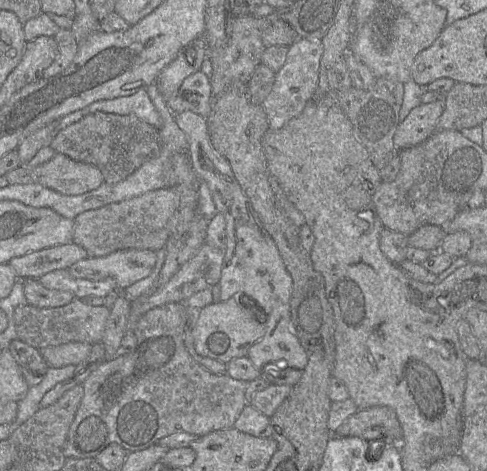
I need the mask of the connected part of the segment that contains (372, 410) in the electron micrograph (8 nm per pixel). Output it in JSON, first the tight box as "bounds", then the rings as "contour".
{"bounds":[332,405,401,442],"contour":[[[381,405],[357,410],[332,433],[338,437],[361,437],[370,429],[380,429],[387,438],[400,442],[401,425],[395,411]]]}

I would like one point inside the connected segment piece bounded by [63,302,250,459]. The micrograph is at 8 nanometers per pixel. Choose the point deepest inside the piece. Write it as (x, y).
(134, 399)

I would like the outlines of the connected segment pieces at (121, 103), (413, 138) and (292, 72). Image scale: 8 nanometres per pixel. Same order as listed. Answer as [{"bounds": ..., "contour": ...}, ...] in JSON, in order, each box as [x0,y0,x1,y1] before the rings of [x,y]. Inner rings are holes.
[{"bounds":[52,88,161,139],"contour":[[[143,88],[130,96],[96,101],[83,109],[62,117],[52,131],[52,139],[60,130],[96,111],[118,115],[134,115],[157,129],[161,126],[160,115],[151,101],[147,90]]]},{"bounds":[393,98,443,150],"contour":[[[443,98],[413,108],[397,125],[393,137],[394,145],[402,150],[427,140],[437,130],[436,125],[443,110]]]},{"bounds":[262,38,322,129],"contour":[[[298,38],[289,47],[286,61],[276,73],[272,89],[262,103],[270,129],[282,128],[289,120],[298,116],[313,99],[317,93],[322,54],[321,40]]]}]

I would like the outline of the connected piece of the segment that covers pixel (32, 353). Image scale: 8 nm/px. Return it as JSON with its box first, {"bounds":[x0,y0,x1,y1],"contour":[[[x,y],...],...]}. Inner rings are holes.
{"bounds":[8,338,49,387],"contour":[[[16,338],[10,342],[8,350],[19,365],[29,387],[43,380],[49,366],[39,349]]]}

